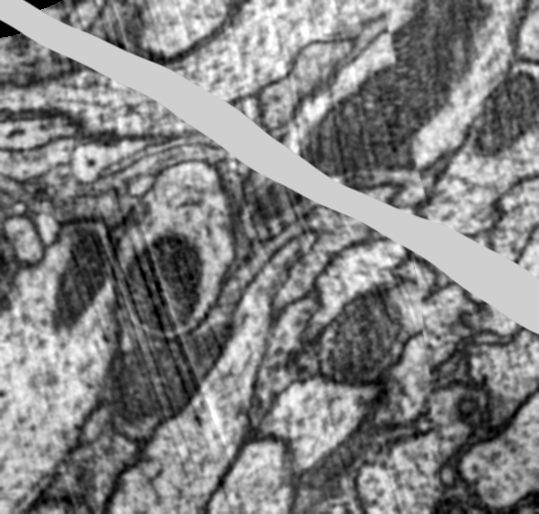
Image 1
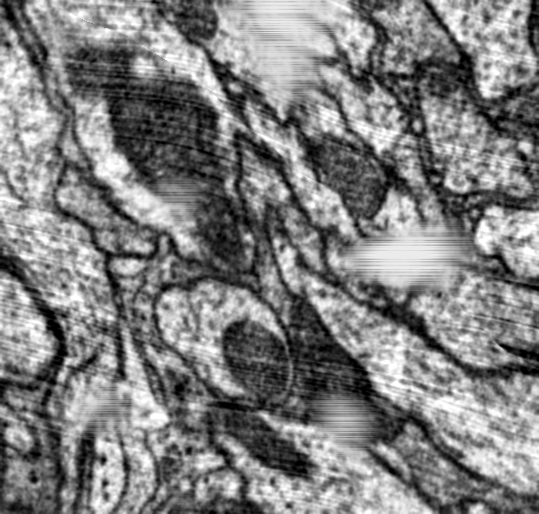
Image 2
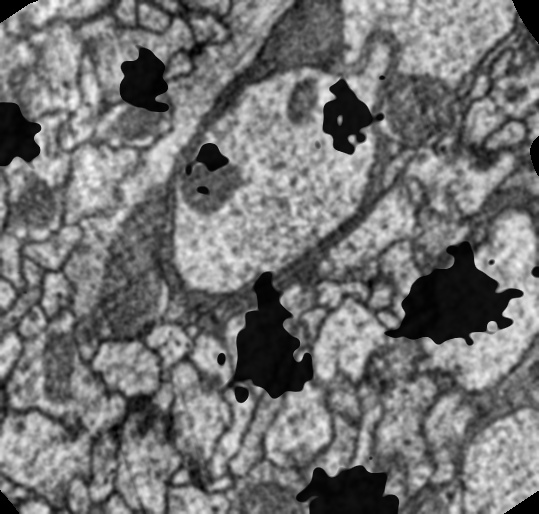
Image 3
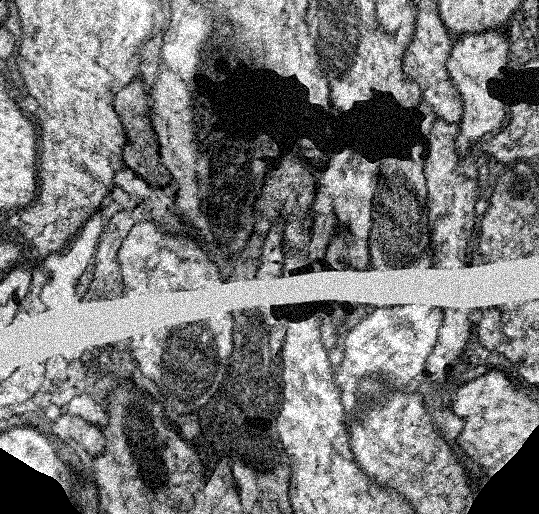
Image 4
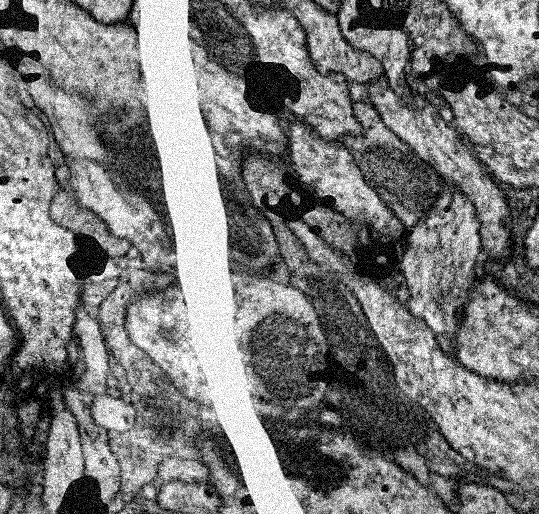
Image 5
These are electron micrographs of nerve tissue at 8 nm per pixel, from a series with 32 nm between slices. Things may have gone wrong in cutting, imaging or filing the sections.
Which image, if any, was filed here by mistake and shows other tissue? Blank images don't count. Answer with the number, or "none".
3

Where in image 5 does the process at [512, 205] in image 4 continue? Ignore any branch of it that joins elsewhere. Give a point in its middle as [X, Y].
[519, 147]

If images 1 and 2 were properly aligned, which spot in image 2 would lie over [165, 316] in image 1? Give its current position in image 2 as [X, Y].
[277, 361]

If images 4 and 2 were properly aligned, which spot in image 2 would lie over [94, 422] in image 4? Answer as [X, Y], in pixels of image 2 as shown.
[224, 466]

